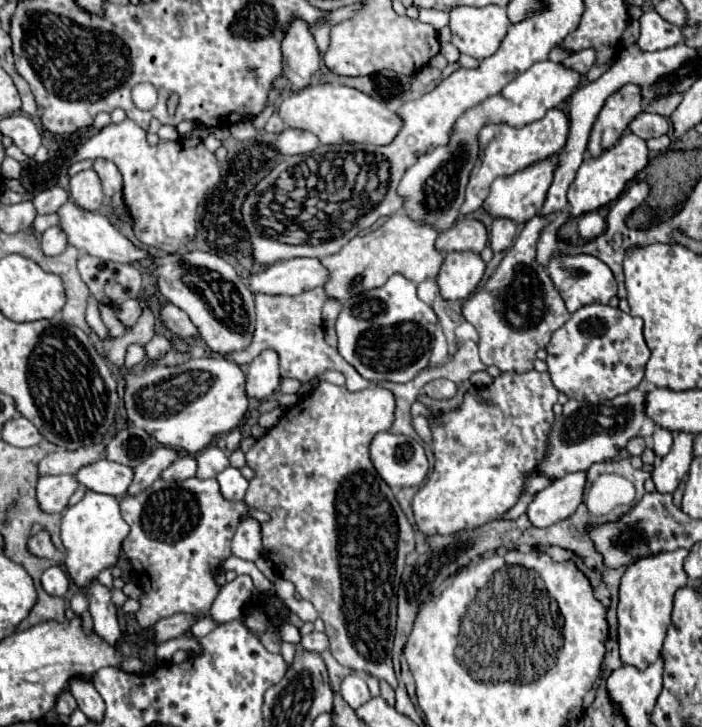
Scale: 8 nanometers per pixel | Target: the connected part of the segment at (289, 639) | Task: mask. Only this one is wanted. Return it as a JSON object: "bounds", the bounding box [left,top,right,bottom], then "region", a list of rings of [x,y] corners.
{"bounds":[279,625,301,645],"region":[[[283,625],[279,631],[281,631],[281,639],[283,639],[285,643],[299,645],[301,635],[299,635],[299,629],[297,629],[297,627],[293,627],[293,625]]]}

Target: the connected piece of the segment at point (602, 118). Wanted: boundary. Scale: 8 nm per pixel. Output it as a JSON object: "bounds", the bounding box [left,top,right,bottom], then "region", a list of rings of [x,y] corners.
{"bounds":[589,85,643,157],"region":[[[625,85],[613,93],[601,109],[589,137],[589,155],[599,157],[615,147],[629,123],[643,111],[641,91],[637,85]]]}

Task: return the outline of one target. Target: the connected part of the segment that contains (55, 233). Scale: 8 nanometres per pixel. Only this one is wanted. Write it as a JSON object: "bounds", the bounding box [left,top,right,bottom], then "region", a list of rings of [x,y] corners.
{"bounds":[41,227,67,255],"region":[[[51,227],[41,235],[41,249],[45,255],[59,255],[67,247],[67,235],[61,227]]]}

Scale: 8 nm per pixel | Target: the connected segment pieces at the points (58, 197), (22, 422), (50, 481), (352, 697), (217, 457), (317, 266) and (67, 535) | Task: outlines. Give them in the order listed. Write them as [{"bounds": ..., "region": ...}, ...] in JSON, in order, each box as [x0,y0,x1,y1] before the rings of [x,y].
[{"bounds":[33,187,69,215],"region":[[[53,187],[53,189],[41,191],[41,193],[33,199],[33,205],[37,207],[37,213],[39,213],[39,215],[43,215],[43,213],[55,213],[67,199],[69,199],[67,191],[63,191],[61,187]]]},{"bounds":[1,417,43,447],"region":[[[17,417],[7,421],[7,425],[3,425],[1,439],[15,447],[31,447],[37,445],[43,437],[37,431],[37,427],[33,427],[31,421],[27,421],[25,417]]]},{"bounds":[37,475,79,513],"region":[[[73,475],[41,477],[37,483],[37,501],[45,513],[63,513],[67,509],[69,497],[79,487]]]},{"bounds":[339,673,371,709],"region":[[[359,673],[347,675],[347,677],[343,679],[343,683],[341,683],[339,693],[341,693],[341,697],[343,697],[353,709],[357,709],[359,705],[363,705],[363,703],[367,703],[367,701],[371,699],[369,689],[367,689],[367,683],[365,683],[365,679],[363,679]]]},{"bounds":[197,445,229,479],"region":[[[211,445],[199,453],[197,465],[199,465],[197,477],[207,479],[207,477],[217,477],[229,465],[229,461],[227,461],[227,455],[219,447]]]},{"bounds":[245,259,327,295],"region":[[[287,259],[269,265],[261,273],[245,277],[253,293],[265,295],[299,295],[327,281],[327,269],[319,259]]]},{"bounds":[61,491,129,593],"region":[[[87,491],[83,501],[77,505],[69,507],[63,513],[63,523],[61,523],[61,541],[65,545],[67,557],[65,557],[65,569],[71,581],[87,593],[89,585],[97,581],[99,573],[103,569],[109,569],[117,563],[121,543],[129,535],[129,525],[123,521],[119,513],[119,501],[111,495],[101,495]]]}]

